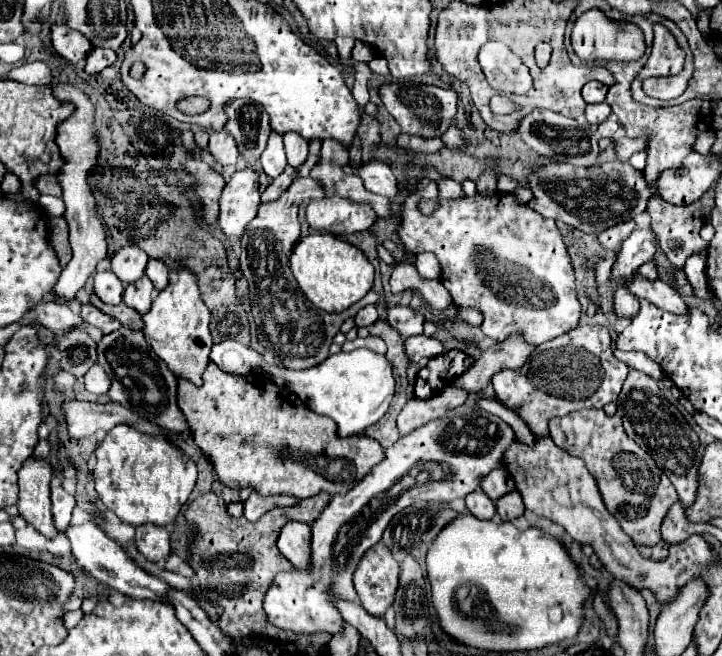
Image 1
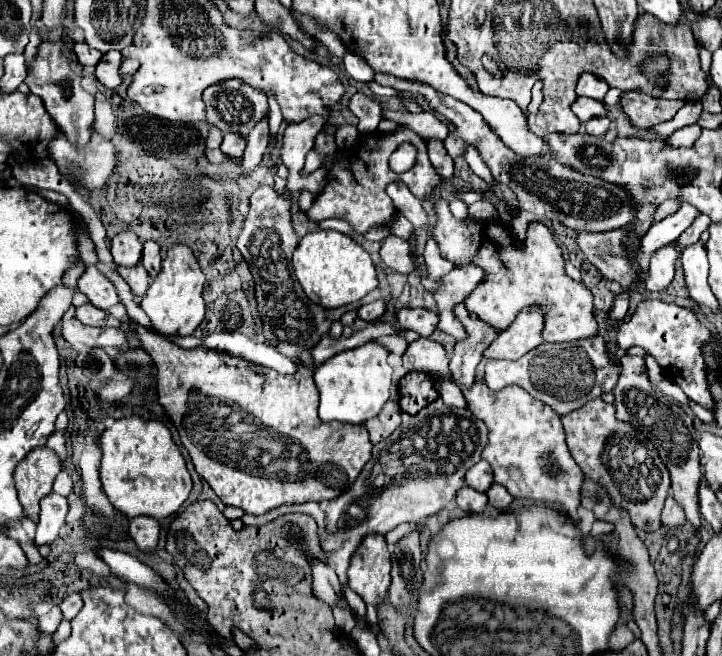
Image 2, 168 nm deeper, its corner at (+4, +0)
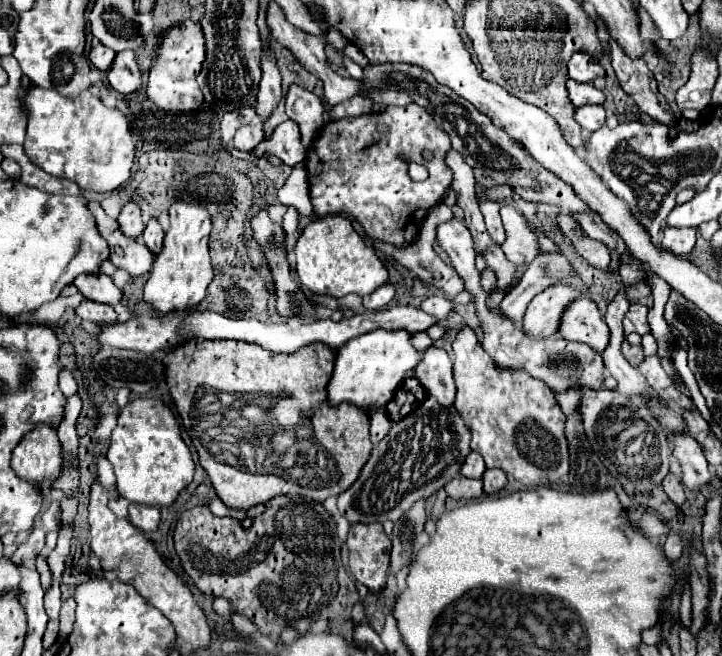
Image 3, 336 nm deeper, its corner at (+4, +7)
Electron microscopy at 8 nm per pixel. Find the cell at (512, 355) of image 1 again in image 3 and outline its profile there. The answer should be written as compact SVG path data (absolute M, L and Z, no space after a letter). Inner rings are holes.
M567 285L547 287L529 303L523 317L523 333L527 337L545 339L557 333L563 309L577 297L577 291Z

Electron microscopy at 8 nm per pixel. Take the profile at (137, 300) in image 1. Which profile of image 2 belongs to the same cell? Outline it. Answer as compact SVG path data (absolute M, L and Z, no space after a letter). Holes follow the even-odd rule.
M135 264L135 266L115 266L117 274L131 286L133 294L139 294L143 296L147 292L147 284L149 284L149 274L147 270L141 266L141 264Z

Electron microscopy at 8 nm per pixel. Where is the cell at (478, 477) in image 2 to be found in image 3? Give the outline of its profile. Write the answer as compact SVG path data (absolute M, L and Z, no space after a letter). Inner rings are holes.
M471 453L467 459L465 459L465 463L463 463L463 467L461 467L461 473L465 475L465 477L469 477L469 479L481 479L483 477L483 473L485 473L485 461L483 461L483 457L479 455L479 453Z

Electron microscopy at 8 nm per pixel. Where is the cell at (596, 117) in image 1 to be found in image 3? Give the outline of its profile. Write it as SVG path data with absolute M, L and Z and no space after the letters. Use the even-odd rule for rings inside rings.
M573 79L567 81L567 91L569 91L569 99L575 107L583 107L583 105L603 105L605 103L605 95L603 91L595 89L591 83L577 83Z

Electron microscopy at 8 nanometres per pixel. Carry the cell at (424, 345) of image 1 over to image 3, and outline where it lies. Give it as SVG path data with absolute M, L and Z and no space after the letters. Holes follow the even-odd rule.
M431 345L425 351L421 351L421 361L415 367L415 377L421 381L421 385L429 395L437 397L441 405L453 405L455 383L451 359L443 349Z

